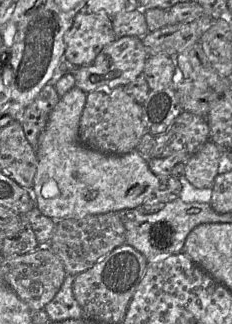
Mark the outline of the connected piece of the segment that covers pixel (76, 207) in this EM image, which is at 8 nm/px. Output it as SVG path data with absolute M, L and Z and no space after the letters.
M74 86L60 97L38 139L38 165L33 183L36 207L54 220L139 208L159 186L159 178L137 150L116 155L88 148L80 142L79 123L86 95Z

